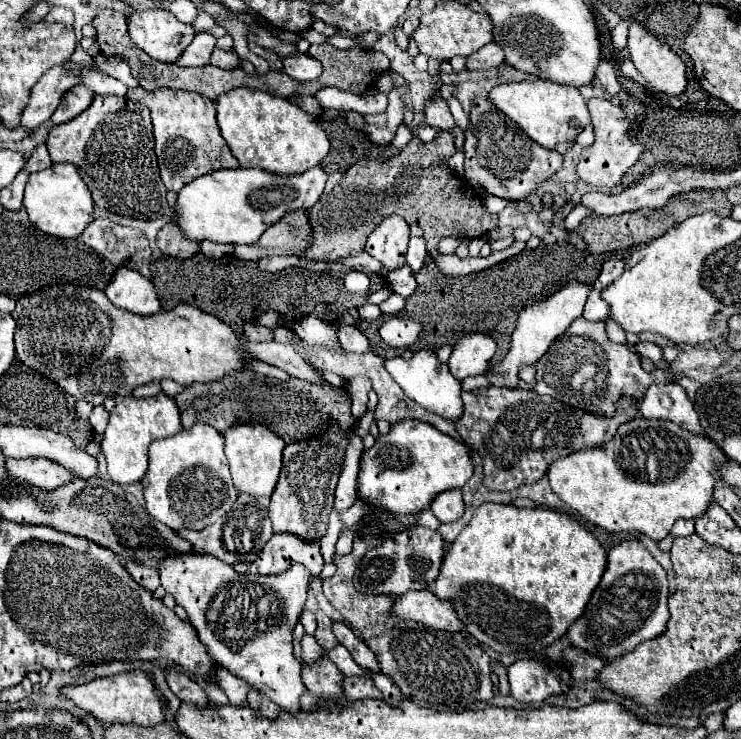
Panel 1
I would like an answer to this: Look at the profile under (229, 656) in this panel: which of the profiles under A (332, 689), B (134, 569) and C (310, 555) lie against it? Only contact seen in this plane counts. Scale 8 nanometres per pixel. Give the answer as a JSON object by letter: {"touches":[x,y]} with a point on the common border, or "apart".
{"A":{"touches":[301,677]},"B":{"touches":[158,575]},"C":{"touches":[289,567]}}

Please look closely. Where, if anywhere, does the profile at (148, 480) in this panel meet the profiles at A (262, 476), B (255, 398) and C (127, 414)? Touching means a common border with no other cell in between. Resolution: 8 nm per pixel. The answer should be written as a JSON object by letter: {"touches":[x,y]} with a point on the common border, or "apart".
{"A":{"touches":[229,465]},"B":{"touches":[207,424]},"C":{"touches":[148,448]}}

